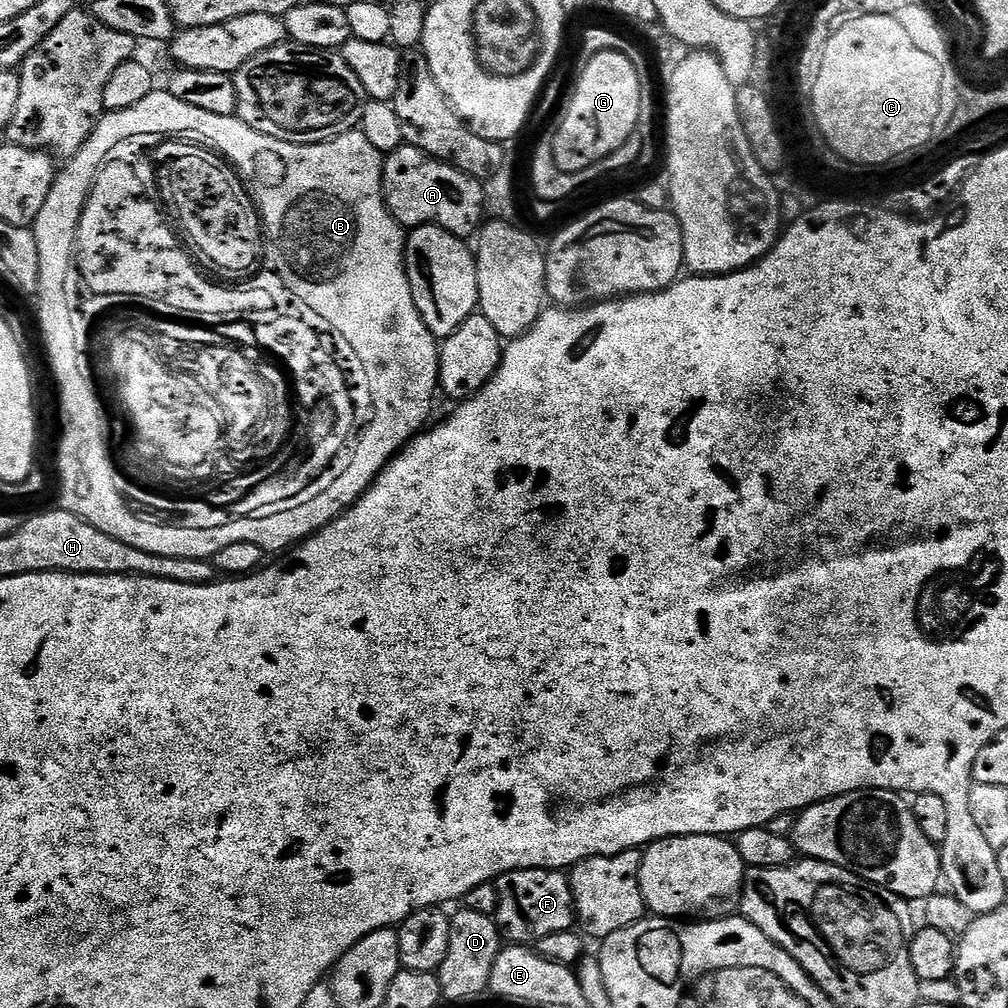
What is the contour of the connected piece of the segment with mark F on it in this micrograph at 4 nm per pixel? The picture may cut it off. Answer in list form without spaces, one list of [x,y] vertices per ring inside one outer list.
[[[527,868],[507,872],[495,881],[498,910],[494,917],[501,933],[513,944],[535,945],[546,934],[571,932],[577,923],[571,879],[555,868]]]

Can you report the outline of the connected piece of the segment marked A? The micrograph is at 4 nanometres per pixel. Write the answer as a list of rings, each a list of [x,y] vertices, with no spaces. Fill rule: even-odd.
[[[406,143],[384,156],[384,201],[392,217],[405,230],[437,224],[455,236],[475,237],[486,216],[481,181]]]

